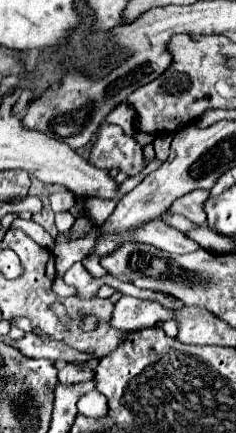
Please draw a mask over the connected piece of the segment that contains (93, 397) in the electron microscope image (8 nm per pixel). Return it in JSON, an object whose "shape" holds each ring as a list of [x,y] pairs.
{"shape":[[[96,390],[86,393],[77,401],[77,413],[85,417],[103,417],[108,411],[107,399]]]}

